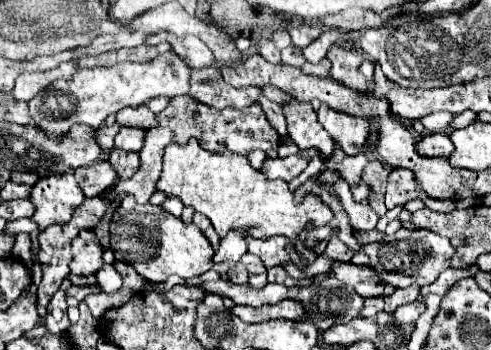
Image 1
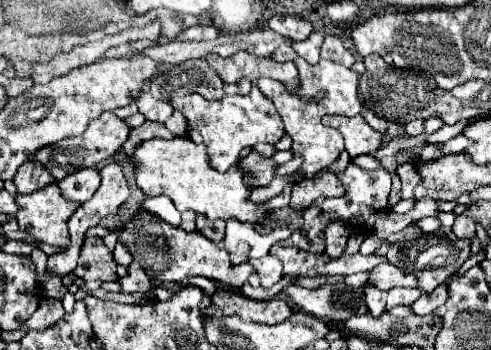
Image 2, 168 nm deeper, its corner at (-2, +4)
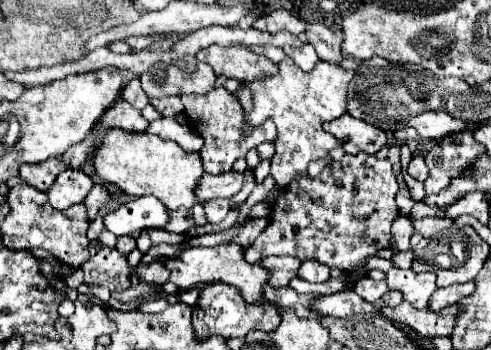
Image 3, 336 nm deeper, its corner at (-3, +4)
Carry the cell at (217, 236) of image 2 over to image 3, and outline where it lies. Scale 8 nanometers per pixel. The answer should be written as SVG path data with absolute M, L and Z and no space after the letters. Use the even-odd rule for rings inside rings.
M213 198L213 200L205 202L203 208L205 208L205 214L207 214L207 222L209 224L219 224L227 216L227 212L231 210L227 198Z

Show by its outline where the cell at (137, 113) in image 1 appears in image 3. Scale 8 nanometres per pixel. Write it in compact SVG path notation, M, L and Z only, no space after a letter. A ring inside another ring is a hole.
M167 96L167 98L155 98L151 100L151 106L161 114L161 116L175 116L179 112L183 112L183 104L181 98L177 96Z

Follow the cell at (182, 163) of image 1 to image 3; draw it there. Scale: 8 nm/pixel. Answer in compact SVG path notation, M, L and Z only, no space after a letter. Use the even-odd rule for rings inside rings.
M119 128L107 130L101 148L95 152L95 170L97 174L119 186L129 196L155 196L167 208L177 210L185 206L191 210L195 204L203 204L195 190L201 176L205 174L199 152L185 152L177 142L161 140L145 132L125 132Z

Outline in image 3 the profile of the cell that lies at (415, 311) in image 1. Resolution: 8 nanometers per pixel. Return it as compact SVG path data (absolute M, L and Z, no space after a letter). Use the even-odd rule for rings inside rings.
M465 282L465 284L451 284L447 288L437 288L437 292L433 294L433 300L429 300L429 310L431 312L439 312L441 308L453 306L457 304L463 296L473 292L473 282Z

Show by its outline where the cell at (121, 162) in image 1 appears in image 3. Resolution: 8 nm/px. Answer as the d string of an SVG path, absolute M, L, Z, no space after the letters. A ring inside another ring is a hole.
M95 184L95 188L87 194L87 198L85 198L85 208L87 208L87 216L89 216L89 220L95 220L97 218L97 214L99 214L99 210L107 204L107 202L111 202L111 198L113 198L115 194L109 190L109 188L105 188L103 184Z

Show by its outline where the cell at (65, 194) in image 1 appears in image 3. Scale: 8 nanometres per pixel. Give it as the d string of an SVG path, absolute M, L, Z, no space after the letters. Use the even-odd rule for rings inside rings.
M19 184L9 190L7 204L11 206L11 212L7 218L1 222L1 232L3 232L3 242L11 250L27 250L27 248L43 248L51 252L57 260L71 264L71 266L81 266L83 262L89 260L91 248L87 240L87 228L89 228L89 218L85 214L85 206L77 204L67 210L57 210L49 204L45 192L37 192L33 186Z

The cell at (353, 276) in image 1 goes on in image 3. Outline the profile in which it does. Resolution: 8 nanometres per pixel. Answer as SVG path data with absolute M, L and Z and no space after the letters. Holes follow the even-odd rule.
M391 268L387 272L387 286L389 290L399 290L407 302L415 308L427 308L431 294L437 290L435 272L415 274L411 270Z

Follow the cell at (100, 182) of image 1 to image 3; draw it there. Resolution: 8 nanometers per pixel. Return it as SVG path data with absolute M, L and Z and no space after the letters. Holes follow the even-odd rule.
M65 170L57 176L47 196L53 208L63 210L73 204L81 204L91 188L93 188L93 180L83 170Z

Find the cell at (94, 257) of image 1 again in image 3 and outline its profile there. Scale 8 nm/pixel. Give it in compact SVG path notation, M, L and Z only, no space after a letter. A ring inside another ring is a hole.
M93 244L91 258L81 266L87 284L107 286L111 292L123 292L129 288L131 270L127 258L115 248Z

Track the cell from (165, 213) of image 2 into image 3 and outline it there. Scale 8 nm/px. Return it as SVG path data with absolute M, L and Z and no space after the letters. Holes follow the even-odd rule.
M141 196L107 214L103 222L115 236L125 236L137 228L163 228L169 222L169 208L153 196Z

